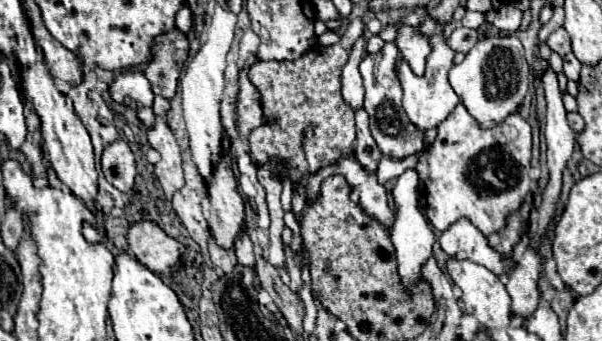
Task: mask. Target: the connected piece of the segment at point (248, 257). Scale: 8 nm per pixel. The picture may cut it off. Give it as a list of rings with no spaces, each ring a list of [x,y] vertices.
[[[248,234],[238,236],[234,250],[236,250],[236,258],[238,258],[240,264],[254,268],[254,252],[252,252],[252,242],[250,242]]]

